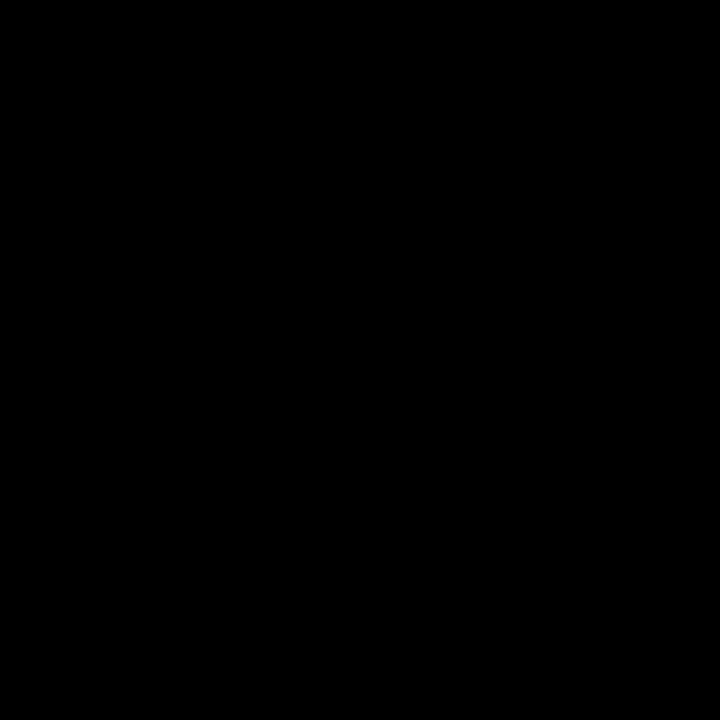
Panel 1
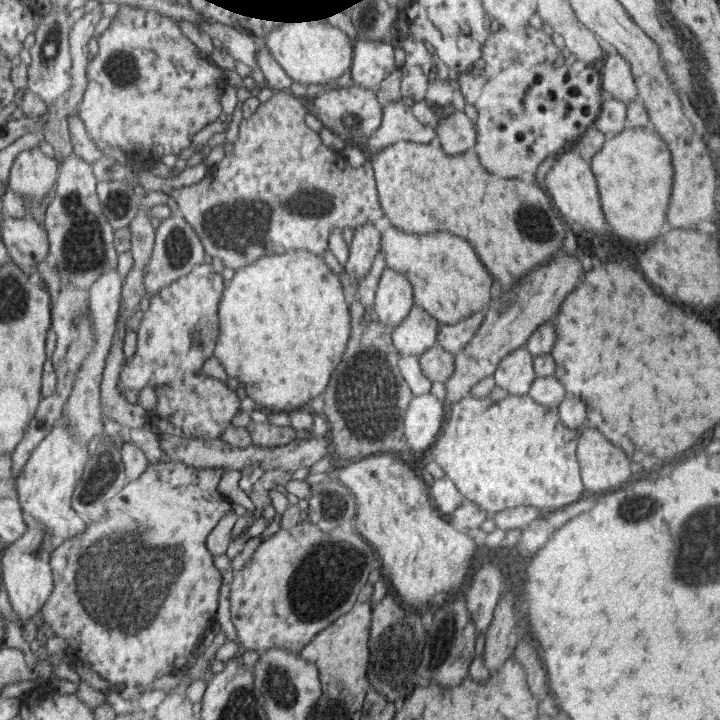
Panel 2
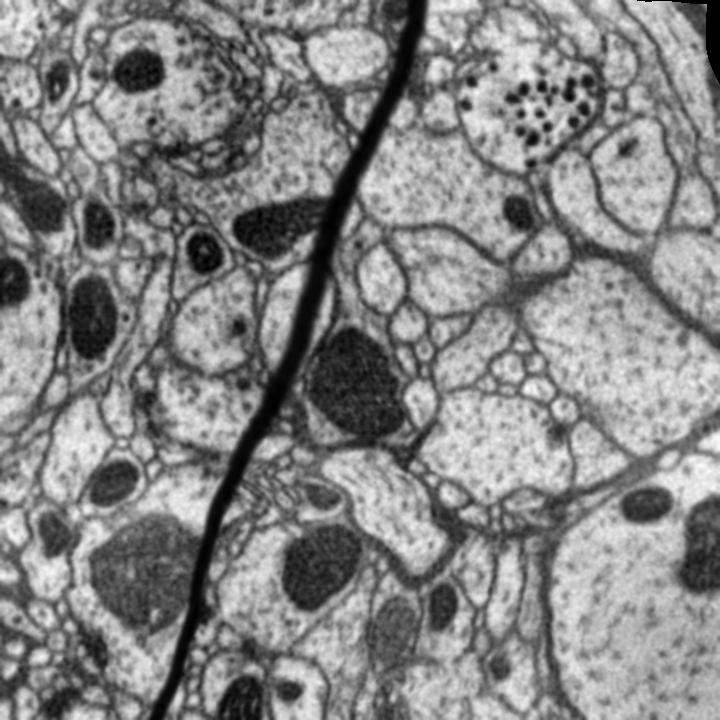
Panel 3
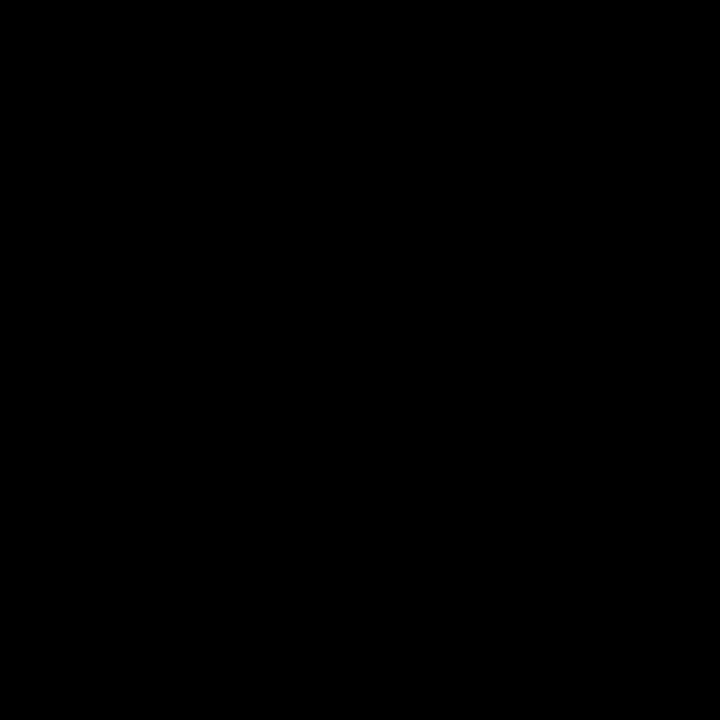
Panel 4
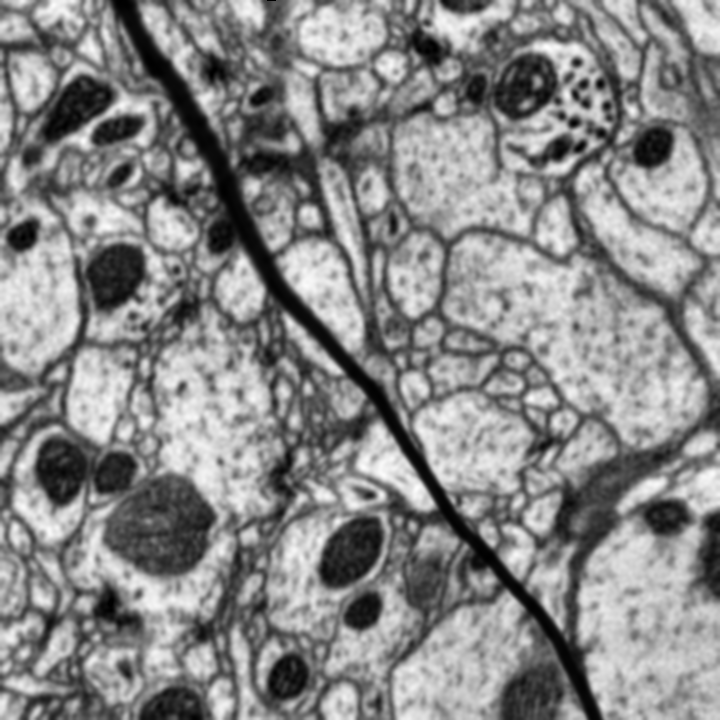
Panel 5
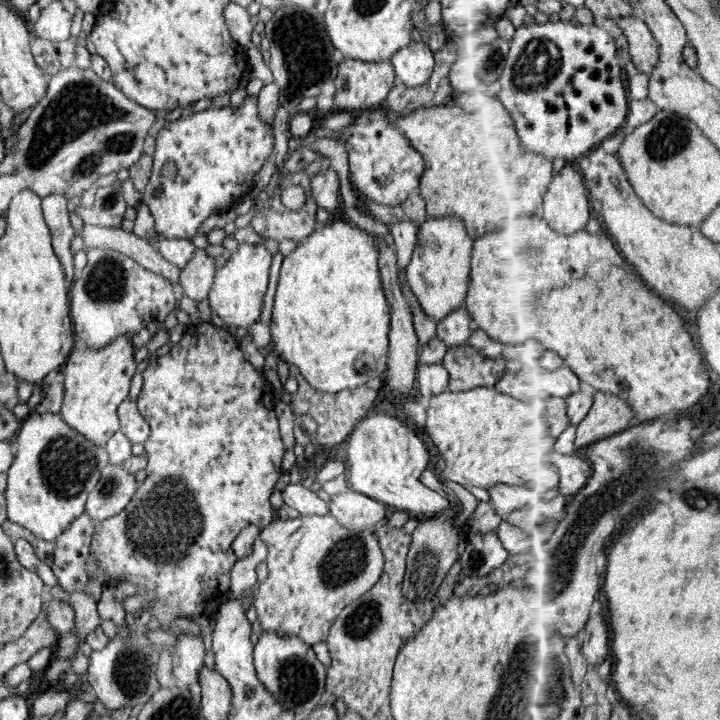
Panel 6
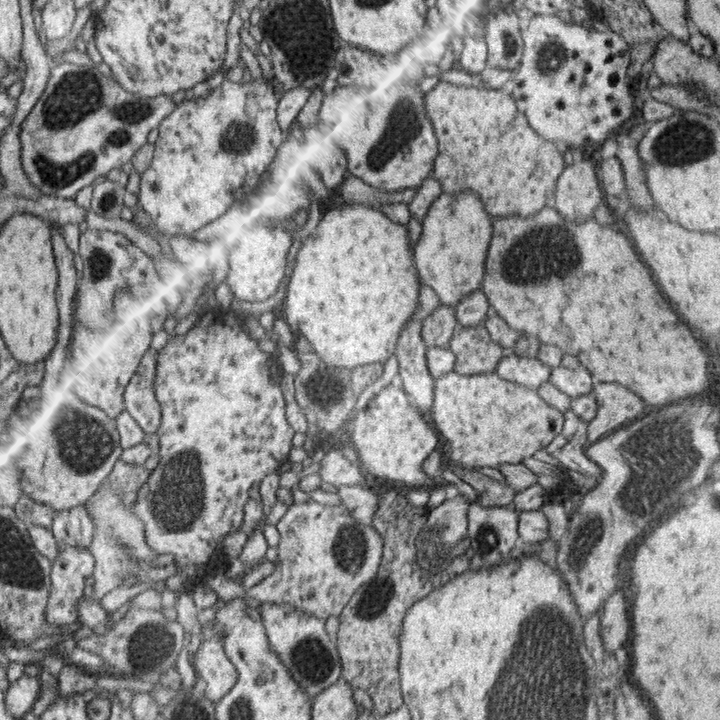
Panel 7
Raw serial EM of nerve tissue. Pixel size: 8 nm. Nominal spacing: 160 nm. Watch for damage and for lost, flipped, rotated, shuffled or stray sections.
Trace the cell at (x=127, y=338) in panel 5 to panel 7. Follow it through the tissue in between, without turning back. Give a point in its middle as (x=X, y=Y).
(x=112, y=264)

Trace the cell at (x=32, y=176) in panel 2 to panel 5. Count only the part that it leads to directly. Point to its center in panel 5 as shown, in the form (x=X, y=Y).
(x=33, y=79)

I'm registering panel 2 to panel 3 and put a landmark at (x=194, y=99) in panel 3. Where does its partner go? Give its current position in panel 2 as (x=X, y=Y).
(x=181, y=95)

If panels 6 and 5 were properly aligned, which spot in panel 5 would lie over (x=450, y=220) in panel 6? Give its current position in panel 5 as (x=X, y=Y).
(x=439, y=218)

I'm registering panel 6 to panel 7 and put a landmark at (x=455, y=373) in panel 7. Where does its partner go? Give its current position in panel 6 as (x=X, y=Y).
(x=450, y=387)

